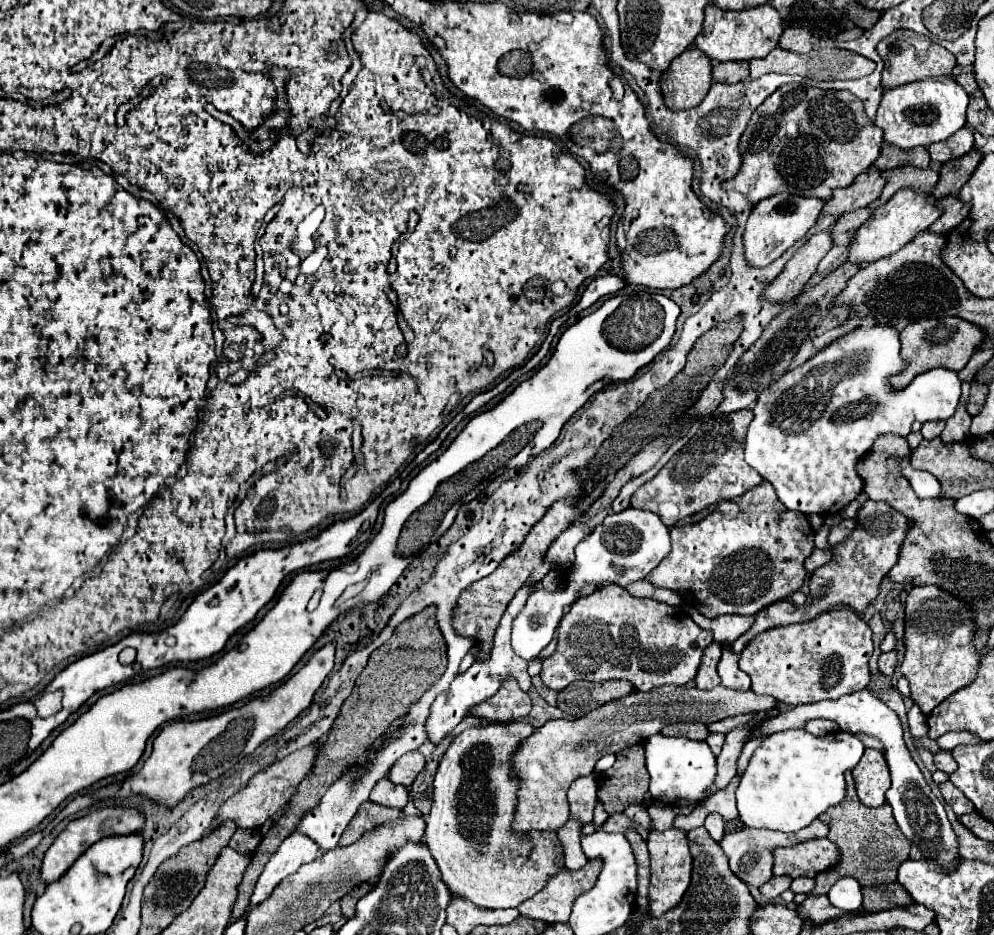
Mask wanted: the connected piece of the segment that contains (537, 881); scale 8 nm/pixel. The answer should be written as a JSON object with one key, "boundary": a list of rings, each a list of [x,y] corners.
{"boundary":[[[515,721],[509,725],[489,723],[483,727],[467,729],[453,739],[435,773],[433,807],[425,829],[425,841],[429,843],[429,849],[433,851],[433,857],[441,867],[445,883],[453,887],[453,895],[469,899],[471,903],[485,909],[519,907],[525,899],[531,899],[535,893],[539,893],[547,885],[547,881],[565,865],[563,847],[555,831],[511,829],[517,807],[517,791],[521,783],[511,767],[511,755],[527,737],[533,735],[533,731],[533,725],[527,721]]]}

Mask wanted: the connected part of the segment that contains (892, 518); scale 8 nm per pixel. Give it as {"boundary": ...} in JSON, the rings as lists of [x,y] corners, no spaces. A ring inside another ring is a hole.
{"boundary":[[[867,499],[861,505],[861,509],[857,511],[855,521],[857,521],[857,525],[853,529],[853,535],[847,537],[843,543],[837,543],[837,545],[831,547],[833,559],[827,565],[823,565],[823,567],[819,567],[817,571],[811,573],[809,583],[811,583],[813,603],[805,605],[805,607],[793,607],[792,602],[779,600],[769,605],[767,609],[763,609],[757,615],[757,621],[749,629],[749,633],[745,633],[745,637],[741,637],[741,639],[737,639],[733,643],[733,651],[741,653],[743,647],[755,635],[759,635],[765,629],[813,619],[815,615],[819,615],[825,609],[835,607],[835,605],[849,605],[857,613],[865,613],[867,611],[867,607],[879,595],[881,579],[891,571],[891,567],[899,559],[899,551],[901,551],[901,545],[903,545],[905,535],[907,535],[909,519],[903,513],[899,513],[897,509],[889,507],[889,503],[885,503],[885,501],[871,501],[871,499]]]}

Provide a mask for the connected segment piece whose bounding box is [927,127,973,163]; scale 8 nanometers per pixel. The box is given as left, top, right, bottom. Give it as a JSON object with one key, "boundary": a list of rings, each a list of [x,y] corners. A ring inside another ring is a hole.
{"boundary":[[[963,127],[961,131],[957,131],[957,135],[951,135],[951,139],[933,143],[927,149],[931,153],[933,163],[945,163],[969,153],[971,147],[973,147],[973,129]]]}

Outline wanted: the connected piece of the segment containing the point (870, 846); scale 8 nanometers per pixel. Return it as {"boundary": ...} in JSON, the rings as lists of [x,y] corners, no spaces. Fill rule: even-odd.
{"boundary":[[[851,771],[845,773],[845,781],[847,781],[845,799],[839,805],[829,807],[829,811],[825,811],[819,817],[829,827],[827,837],[841,849],[841,863],[837,867],[833,867],[833,871],[827,871],[827,873],[821,873],[815,877],[817,887],[811,891],[811,895],[827,895],[829,889],[833,887],[833,883],[841,877],[853,877],[861,883],[861,887],[893,883],[893,881],[897,881],[899,865],[905,859],[909,859],[911,841],[897,827],[891,807],[887,803],[879,809],[865,807],[863,803],[859,803],[859,797],[855,793]]]}

